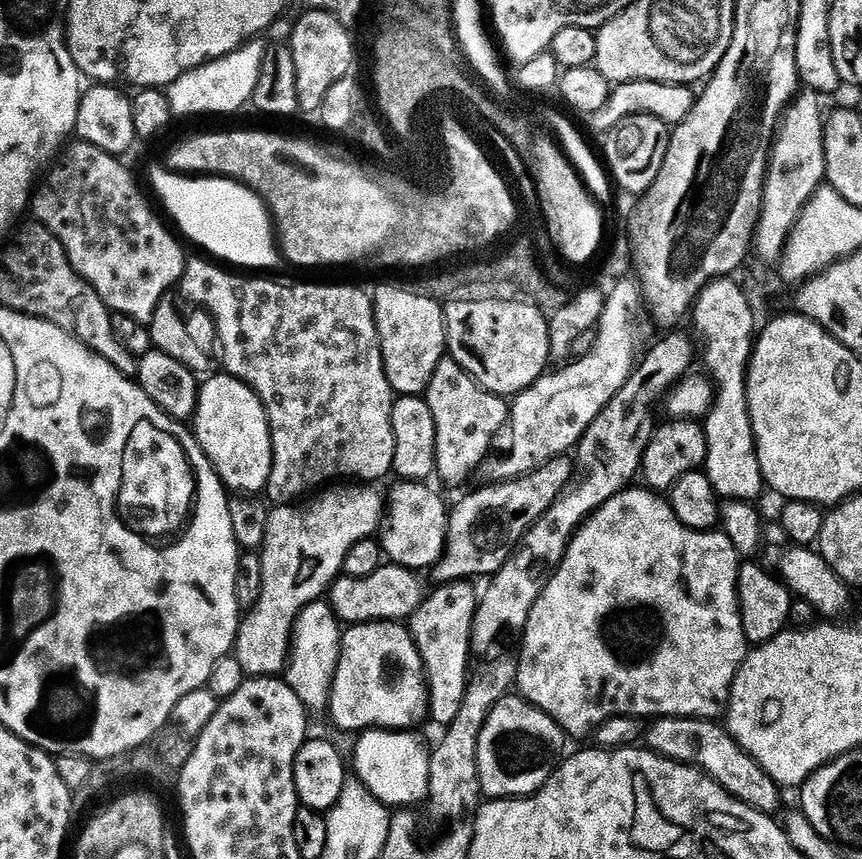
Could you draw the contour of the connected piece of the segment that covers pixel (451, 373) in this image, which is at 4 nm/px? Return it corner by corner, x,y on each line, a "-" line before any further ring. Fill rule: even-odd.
442,362
436,368
426,389
426,405
430,413
430,419
436,432
436,443
434,445
434,472
437,472
448,484
460,484
467,476
471,477
480,464
485,463
488,447
492,444
492,428
488,420
476,408
471,408
466,401
460,397
456,384
466,380
465,373
459,364
455,362

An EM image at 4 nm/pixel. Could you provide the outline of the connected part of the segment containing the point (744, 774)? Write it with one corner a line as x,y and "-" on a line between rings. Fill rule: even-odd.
660,718
652,729
646,732
647,747
658,756
675,760
678,764
690,764
707,772
717,780
729,794
743,804
757,808
759,812
775,813
780,804
780,792
775,780
771,780
754,757
749,756
723,727
715,728
715,723
691,718

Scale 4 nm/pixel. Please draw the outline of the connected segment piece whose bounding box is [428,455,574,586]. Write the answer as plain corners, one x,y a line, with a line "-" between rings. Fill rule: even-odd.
558,456
546,463
543,467
525,474
515,480
487,484
477,487
478,490
466,495
452,510
448,520
448,540
442,557
431,567
429,574
434,583
446,586
458,581
470,580
472,576
484,576
491,578
505,565
509,555
494,548
490,550
478,550
472,548
472,538
468,535
468,529
474,524
474,516
492,514
498,512
503,518
502,534
513,544
532,527
557,501
558,497
565,493
566,484
574,477
573,461
563,456

